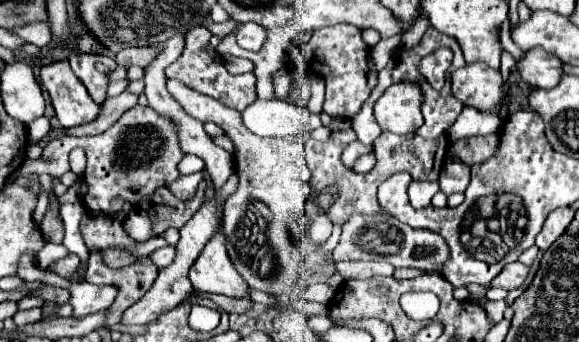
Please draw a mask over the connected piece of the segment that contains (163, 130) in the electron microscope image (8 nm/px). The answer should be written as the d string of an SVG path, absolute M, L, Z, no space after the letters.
M134 107L126 111L114 127L96 137L64 137L54 139L46 145L42 159L25 159L18 170L19 176L29 174L47 174L51 177L61 177L69 171L69 153L74 147L82 147L86 151L86 171L84 181L88 183L88 193L84 199L102 199L102 207L92 211L92 215L110 215L110 201L114 197L122 197L136 205L140 191L144 185L148 189L164 187L170 181L180 177L176 165L184 157L178 145L178 137L174 137L174 125L170 121L158 117L150 107Z

